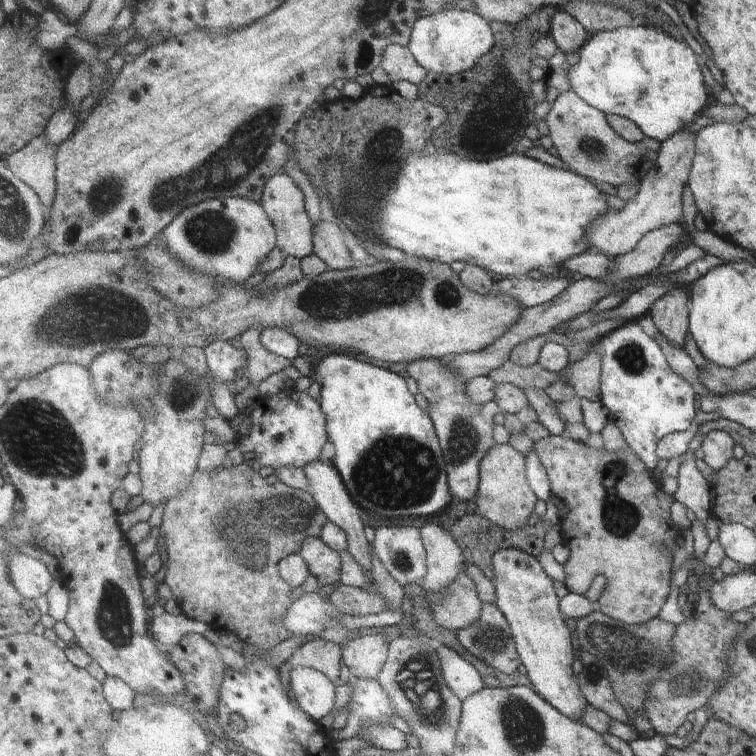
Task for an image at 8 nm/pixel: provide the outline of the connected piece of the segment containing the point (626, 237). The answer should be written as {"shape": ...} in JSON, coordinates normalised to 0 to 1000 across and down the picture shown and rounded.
{"shape":[[[906,167],[873,188],[873,197],[864,220],[856,226],[851,238],[843,241],[844,253],[835,266],[827,269],[819,278],[803,275],[796,284],[780,294],[775,307],[780,331],[807,340],[825,337],[840,328],[843,319],[854,307],[888,295],[903,299],[901,258],[910,241],[910,228],[918,205],[919,180],[909,173],[909,169],[911,167]]]}

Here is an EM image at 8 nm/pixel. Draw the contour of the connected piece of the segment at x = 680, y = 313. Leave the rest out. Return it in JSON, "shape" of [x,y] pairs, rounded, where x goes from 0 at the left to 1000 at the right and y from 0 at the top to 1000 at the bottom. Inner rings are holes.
{"shape":[[[889,378],[877,392],[865,397],[857,407],[866,437],[889,456],[902,458],[910,442],[911,396],[909,389]]]}

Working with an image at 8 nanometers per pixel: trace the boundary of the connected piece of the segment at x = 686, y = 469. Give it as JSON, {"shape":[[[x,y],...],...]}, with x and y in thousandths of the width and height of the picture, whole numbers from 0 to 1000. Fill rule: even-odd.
{"shape":[[[910,602],[906,611],[897,619],[894,630],[896,648],[889,657],[911,672],[933,700],[931,690],[940,683],[938,672],[938,639],[922,623],[917,610],[918,602]]]}

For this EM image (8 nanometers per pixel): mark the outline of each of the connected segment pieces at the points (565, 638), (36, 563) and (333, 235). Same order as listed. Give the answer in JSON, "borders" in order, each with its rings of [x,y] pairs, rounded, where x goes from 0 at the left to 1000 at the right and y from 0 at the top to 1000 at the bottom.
{"borders":[[[[685,725],[659,728],[652,743],[652,769],[659,786],[656,800],[673,821],[697,896],[712,918],[728,927],[741,943],[761,954],[769,951],[776,931],[755,889],[755,841],[742,820],[731,766],[721,757],[712,737]]],[[[28,731],[13,733],[12,738],[15,767],[30,788],[46,794],[63,786],[73,766],[54,741]]],[[[426,291],[415,298],[415,335],[440,357],[464,356],[471,351],[451,302],[440,294]]]]}

